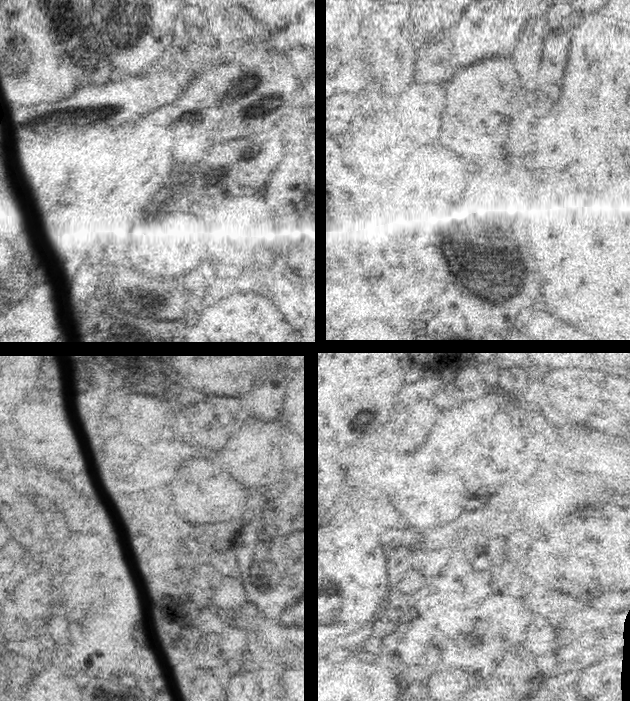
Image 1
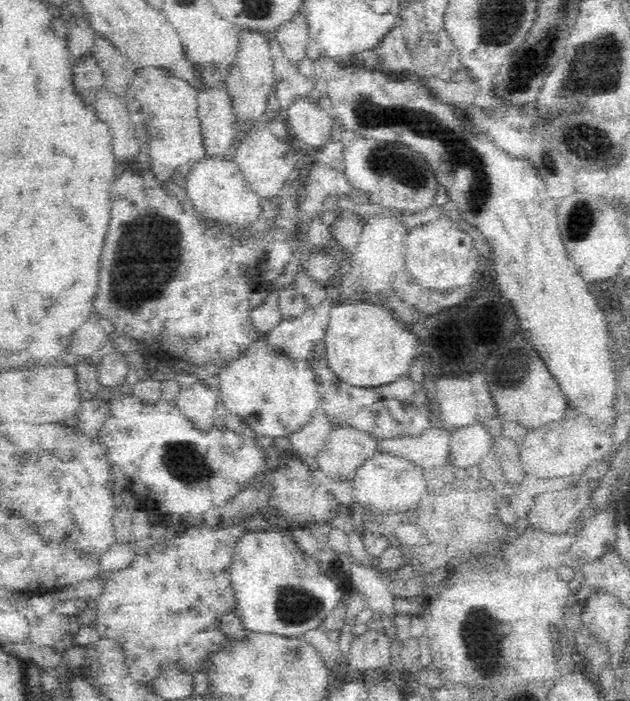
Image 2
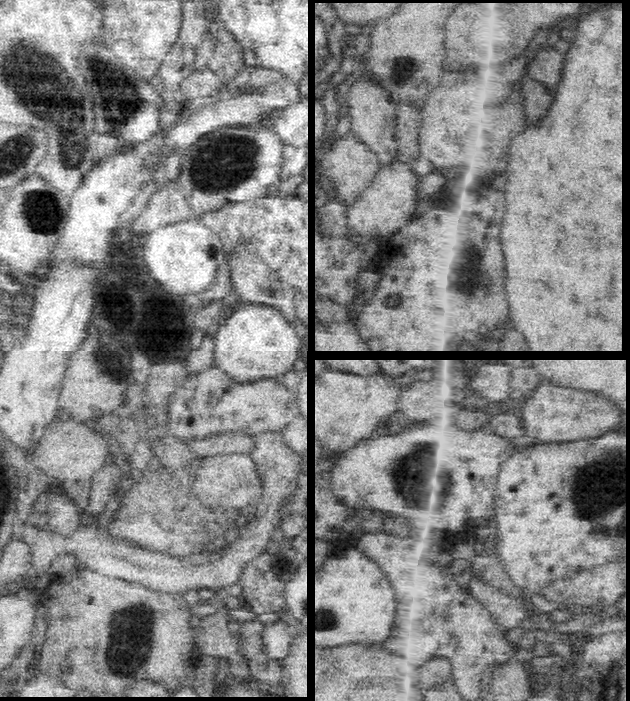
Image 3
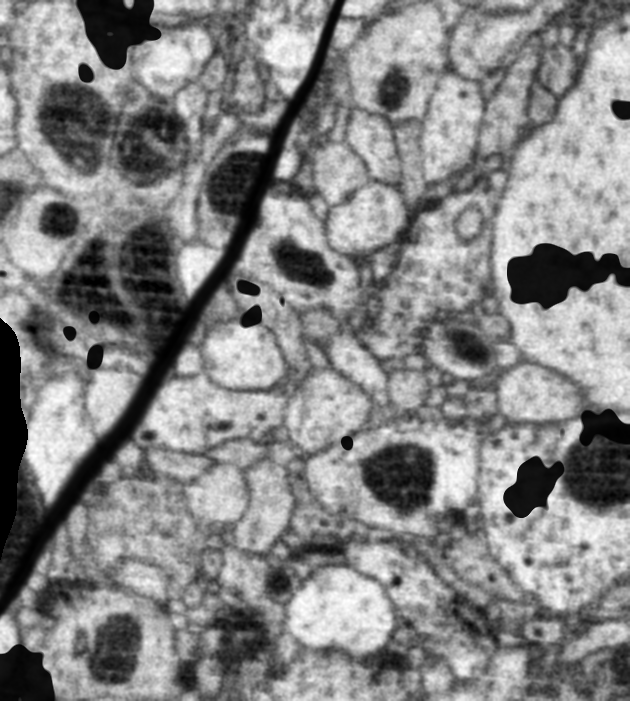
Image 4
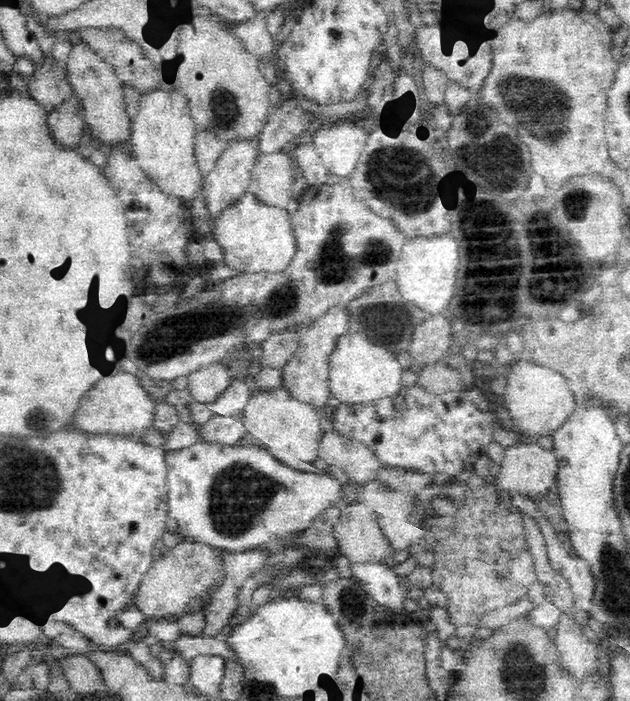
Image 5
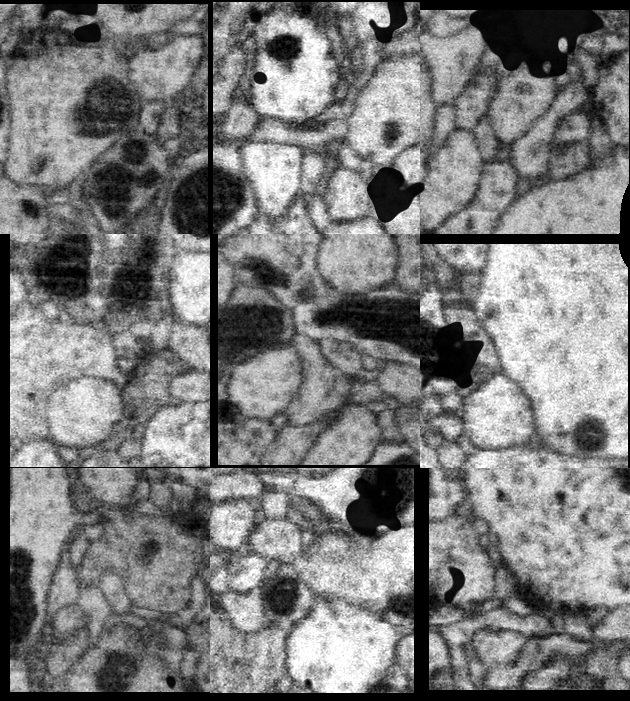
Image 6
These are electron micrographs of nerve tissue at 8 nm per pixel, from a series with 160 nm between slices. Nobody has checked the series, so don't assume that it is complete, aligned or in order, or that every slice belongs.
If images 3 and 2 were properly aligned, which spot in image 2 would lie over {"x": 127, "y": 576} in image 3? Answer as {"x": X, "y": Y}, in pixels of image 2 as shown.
{"x": 494, "y": 588}

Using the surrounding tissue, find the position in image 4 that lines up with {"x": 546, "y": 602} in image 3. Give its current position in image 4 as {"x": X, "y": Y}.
{"x": 548, "y": 583}

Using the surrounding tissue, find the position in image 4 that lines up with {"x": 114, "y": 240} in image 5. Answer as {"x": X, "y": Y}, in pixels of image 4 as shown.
{"x": 498, "y": 242}

